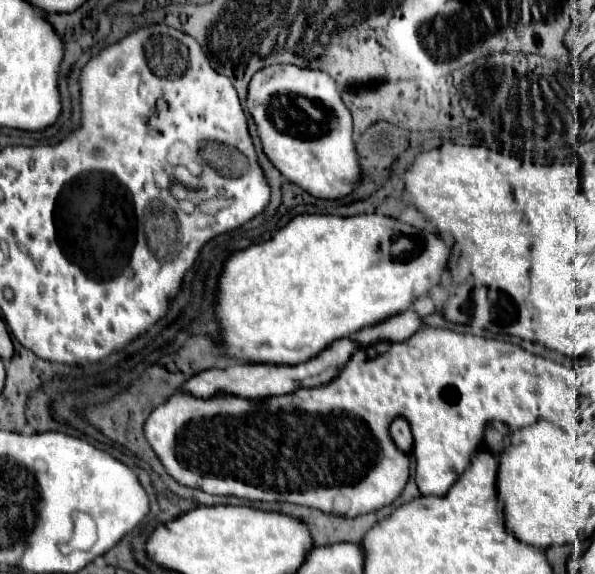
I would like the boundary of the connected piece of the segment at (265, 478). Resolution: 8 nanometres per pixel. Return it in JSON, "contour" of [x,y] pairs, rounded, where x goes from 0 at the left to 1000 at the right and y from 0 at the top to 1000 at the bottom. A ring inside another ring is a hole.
{"contour":[[[708,570],[684,594],[637,598],[637,611],[634,611],[634,605],[630,608],[620,605],[620,608],[610,608],[610,611],[602,608],[593,618],[593,625],[587,625],[587,632],[566,650],[566,660],[560,660],[560,667],[546,667],[546,671],[536,671],[536,674],[516,674],[516,678],[509,674],[509,678],[499,678],[486,688],[449,692],[449,695],[422,695],[422,699],[418,695],[402,695],[402,692],[371,692],[371,688],[358,692],[358,695],[328,695],[328,692],[318,692],[318,688],[294,685],[284,699],[277,699],[274,706],[257,713],[257,720],[247,726],[247,733],[240,740],[240,751],[244,751],[247,772],[261,786],[261,793],[271,803],[271,810],[277,814],[281,828],[287,828],[301,845],[331,848],[331,852],[338,852],[345,859],[355,859],[355,862],[392,862],[392,866],[402,866],[402,869],[442,873],[442,876],[476,873],[476,876],[526,883],[526,887],[560,894],[560,897],[593,901],[593,897],[607,897],[607,894],[624,894],[630,887],[640,887],[640,883],[661,876],[674,862],[674,855],[684,841],[687,800],[684,800],[681,789],[674,789],[664,779],[664,772],[654,761],[654,737],[659,737],[667,726],[677,726],[687,737],[687,744],[694,747],[697,838],[701,838],[701,848],[704,848],[708,862],[748,862],[751,852],[771,834],[771,828],[788,810],[792,793],[802,786],[802,772],[812,772],[812,751],[815,751],[818,733],[832,730],[832,733],[850,737],[859,754],[859,751],[869,751],[869,747],[882,747],[882,744],[903,737],[906,730],[939,726],[939,716],[943,716],[939,709],[953,709],[950,695],[960,695],[960,709],[970,709],[970,702],[966,702],[970,699],[970,660],[966,660],[963,646],[953,643],[950,636],[939,636],[939,632],[913,625],[913,622],[899,622],[899,618],[879,611],[876,605],[869,605],[862,598],[798,587],[798,584],[775,584],[775,580],[761,580],[761,577],[751,577],[751,573]],[[650,598],[654,598],[654,605],[661,605],[661,611],[654,611],[654,615],[644,611],[644,601],[650,601]]]}

